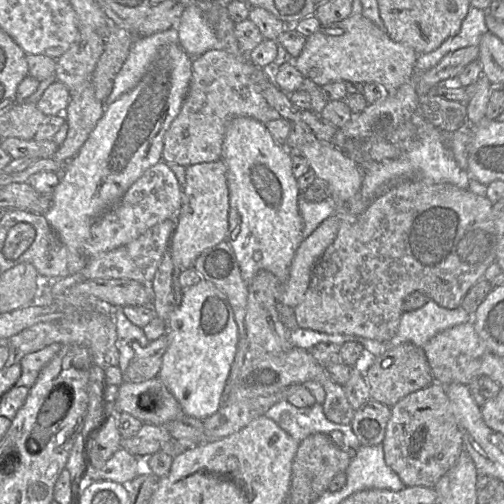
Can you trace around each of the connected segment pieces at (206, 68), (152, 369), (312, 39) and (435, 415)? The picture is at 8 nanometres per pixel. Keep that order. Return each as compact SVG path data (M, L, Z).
M209 50L193 59L188 93L163 140L162 160L190 166L221 159L222 145L229 122L240 116L267 124L280 118L255 89L255 66L247 57L238 58L225 50Z
M166 332L155 341L151 341L147 347L135 351L135 356L126 371L123 372L123 381L141 383L158 377L167 347L168 337Z
M360 14L329 25L321 25L307 37L301 54L289 60L293 61L306 81L319 87L332 82L364 85L373 82L382 85L390 93L414 77L418 55L413 48L392 40L385 29L379 28Z
M432 382L393 405L382 446L385 463L405 486L434 488L464 451L446 387L441 383Z

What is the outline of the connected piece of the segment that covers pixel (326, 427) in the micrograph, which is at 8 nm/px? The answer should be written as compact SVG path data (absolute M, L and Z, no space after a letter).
M284 399L274 404L265 416L277 423L299 443L311 434L329 435L333 431L340 431L346 447L358 450L361 446L351 424L343 425L329 421L324 414L322 404L319 403L310 407L297 408Z

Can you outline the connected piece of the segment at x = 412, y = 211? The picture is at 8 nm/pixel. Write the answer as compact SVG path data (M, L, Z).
M426 180L403 181L384 190L370 202L368 208L356 220L340 221L335 240L313 268L310 284L303 301L294 308L297 326L323 334L355 335L378 342L386 342L396 334L403 314L403 302L414 291L423 292L443 308L458 308L467 291L483 278L486 269L496 258L497 237L492 205L486 196L476 195L468 189L461 189L449 183L432 183Z

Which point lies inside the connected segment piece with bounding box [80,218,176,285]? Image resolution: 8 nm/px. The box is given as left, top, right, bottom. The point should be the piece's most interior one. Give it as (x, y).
(138, 260)

